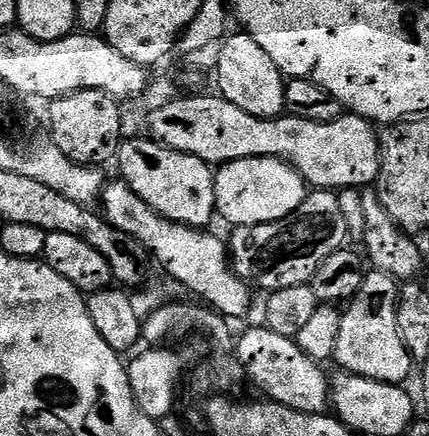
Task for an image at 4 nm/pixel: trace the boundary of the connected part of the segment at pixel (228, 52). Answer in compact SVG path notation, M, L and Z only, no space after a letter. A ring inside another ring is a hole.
M247 33L231 34L219 48L218 88L219 94L232 104L246 111L250 116L263 119L279 118L286 109L285 76L274 60ZM234 35L234 36L233 36Z

